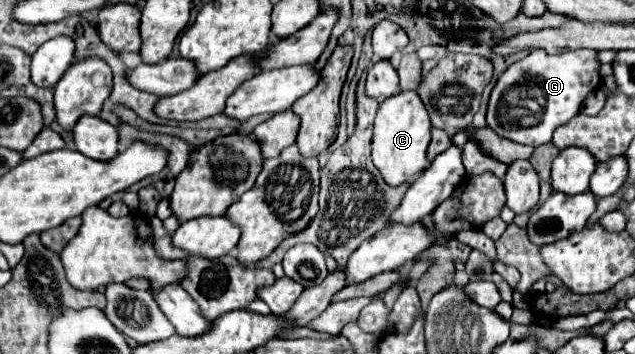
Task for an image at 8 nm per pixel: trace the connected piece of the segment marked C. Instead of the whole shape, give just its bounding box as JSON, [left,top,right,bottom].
[373,91,431,185]

